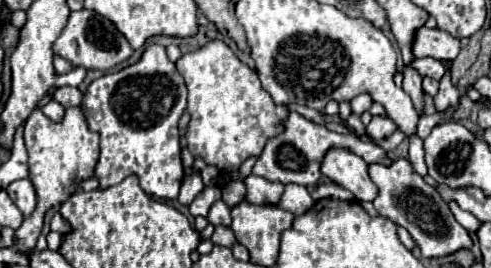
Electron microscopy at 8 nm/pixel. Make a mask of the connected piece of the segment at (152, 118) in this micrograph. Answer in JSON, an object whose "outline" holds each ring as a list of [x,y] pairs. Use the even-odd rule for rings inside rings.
{"outline":[[[149,45],[149,47],[143,51],[141,59],[139,59],[137,63],[133,63],[133,65],[129,65],[129,67],[117,71],[117,73],[107,73],[107,75],[103,75],[101,79],[93,81],[93,83],[89,85],[89,89],[85,91],[81,105],[83,105],[85,113],[87,113],[89,129],[93,129],[93,131],[97,131],[97,133],[101,135],[101,157],[99,157],[99,163],[97,163],[97,169],[95,169],[95,177],[101,181],[101,187],[99,187],[99,189],[117,185],[117,183],[121,183],[127,175],[137,175],[137,177],[139,177],[139,185],[141,185],[141,189],[143,189],[147,195],[151,195],[151,197],[161,197],[161,199],[175,199],[175,197],[177,197],[179,185],[181,185],[181,179],[183,179],[183,165],[181,165],[181,157],[179,157],[179,153],[181,153],[181,147],[179,147],[179,127],[177,127],[177,125],[179,125],[181,113],[187,109],[187,89],[185,89],[183,77],[181,77],[181,75],[177,73],[177,69],[175,69],[175,63],[169,61],[169,57],[167,57],[167,53],[165,53],[165,47],[161,47],[161,45]]]}

